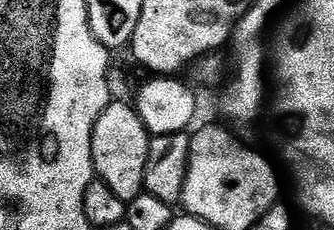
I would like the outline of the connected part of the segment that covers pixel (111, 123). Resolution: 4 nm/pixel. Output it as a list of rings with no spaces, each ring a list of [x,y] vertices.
[[[109,103],[92,131],[92,167],[95,175],[126,202],[138,198],[144,191],[149,139],[150,133],[131,103]]]

